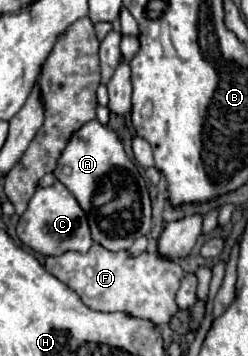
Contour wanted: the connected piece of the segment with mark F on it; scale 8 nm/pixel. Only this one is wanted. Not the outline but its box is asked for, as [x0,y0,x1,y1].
[44,242,184,326]

